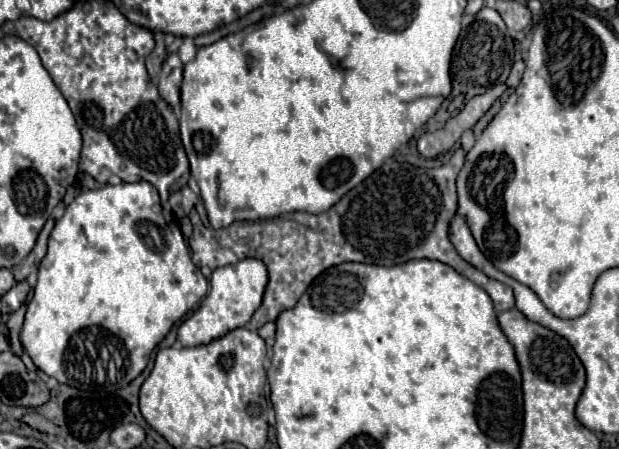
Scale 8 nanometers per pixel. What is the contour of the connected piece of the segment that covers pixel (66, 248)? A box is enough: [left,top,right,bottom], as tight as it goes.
[23,180,207,388]

